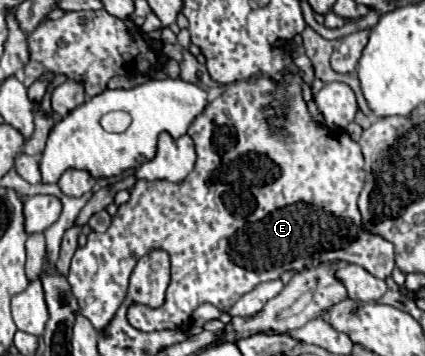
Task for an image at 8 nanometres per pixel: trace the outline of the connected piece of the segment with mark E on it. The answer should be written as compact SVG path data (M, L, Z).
M297 67L285 69L281 75L287 99L281 129L273 125L277 109L271 103L277 97L277 83L271 77L255 77L253 87L247 83L233 83L227 85L223 93L212 90L219 87L211 88L208 91L209 105L187 131L197 149L195 169L181 183L139 179L129 191L129 201L119 205L109 229L105 233L91 231L85 247L75 251L67 281L81 313L93 323L95 329L105 329L105 325L113 319L115 311L125 299L129 275L135 263L153 249L163 249L169 253L171 279L165 303L161 307L133 307L133 327L139 331L189 327L191 313L201 303L211 303L221 311L229 311L241 295L249 293L259 283L279 279L283 271L301 271L301 255L305 267L317 267L325 261L345 261L367 269L377 279L387 279L391 275L395 267L393 245L383 237L363 233L361 227L357 197L365 183L365 171L359 143L355 143L347 131L325 129L325 125L311 119L307 103L301 95L303 77Z

